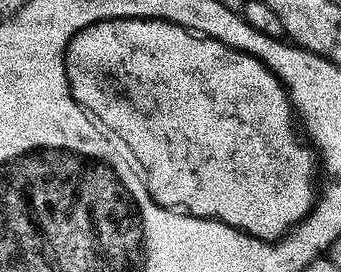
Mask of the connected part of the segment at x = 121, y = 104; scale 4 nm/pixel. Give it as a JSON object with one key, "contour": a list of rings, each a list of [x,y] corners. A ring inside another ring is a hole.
{"contour":[[[106,16],[102,17],[102,20],[98,20],[97,22],[82,25],[82,28],[78,28],[77,31],[74,31],[73,35],[70,35],[69,40],[66,41],[66,47],[62,49],[62,59],[63,73],[68,77],[68,86],[72,90],[74,101],[76,101],[85,112],[89,112],[90,115],[98,121],[99,125],[101,125],[127,153],[129,153],[133,163],[144,173],[146,188],[152,194],[154,201],[162,208],[169,208],[175,212],[185,212],[186,215],[195,216],[201,220],[219,220],[221,224],[226,224],[229,228],[234,228],[238,232],[246,232],[248,235],[253,236],[255,240],[264,240],[267,242],[285,240],[286,237],[289,236],[295,228],[299,227],[302,221],[314,211],[316,203],[316,192],[314,196],[314,179],[317,178],[318,172],[320,176],[320,164],[316,159],[315,149],[304,139],[303,133],[296,123],[296,109],[294,105],[290,103],[290,93],[288,89],[283,86],[282,81],[279,80],[273,72],[269,72],[255,56],[249,56],[240,50],[229,48],[224,42],[219,42],[217,37],[205,33],[203,29],[193,29],[186,24],[178,24],[176,20],[162,20],[162,16]]]}

